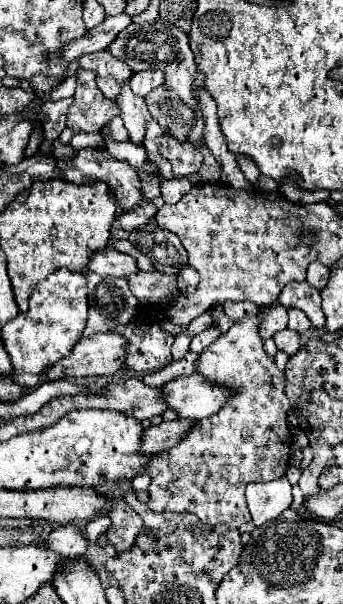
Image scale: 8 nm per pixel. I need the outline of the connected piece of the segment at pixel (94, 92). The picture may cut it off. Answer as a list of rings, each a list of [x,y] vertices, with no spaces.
[[[78,69],[76,83],[74,101],[68,109],[68,127],[76,133],[98,133],[108,121],[120,115],[120,107],[102,95],[92,71]]]

